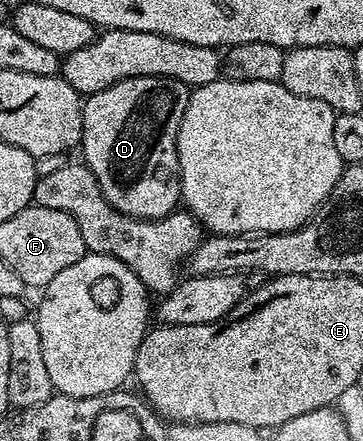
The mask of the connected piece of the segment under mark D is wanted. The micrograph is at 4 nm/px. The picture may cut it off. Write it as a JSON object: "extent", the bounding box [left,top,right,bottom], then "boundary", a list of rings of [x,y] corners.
{"extent":[81,78,192,220],"boundary":[[[124,78],[108,90],[89,93],[82,106],[81,159],[96,174],[104,198],[137,220],[159,220],[179,207],[180,118],[192,89],[176,78]]]}

